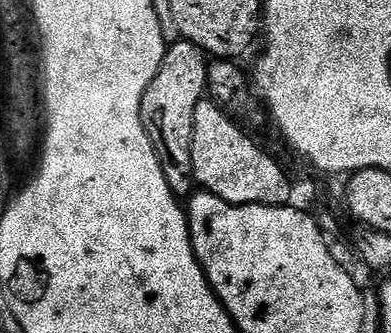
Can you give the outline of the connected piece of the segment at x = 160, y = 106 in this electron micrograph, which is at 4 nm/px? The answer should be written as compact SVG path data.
M178 41L168 46L161 69L153 77L141 105L141 121L149 133L149 141L153 141L165 181L169 181L169 189L176 197L190 196L197 187L193 173L193 125L197 105L208 94L208 66L208 56L197 45Z

